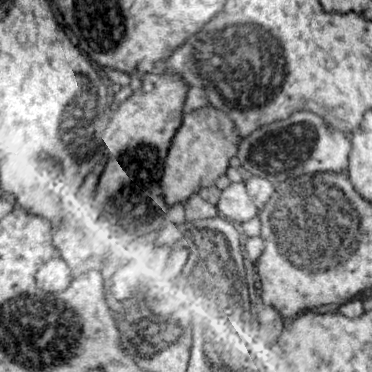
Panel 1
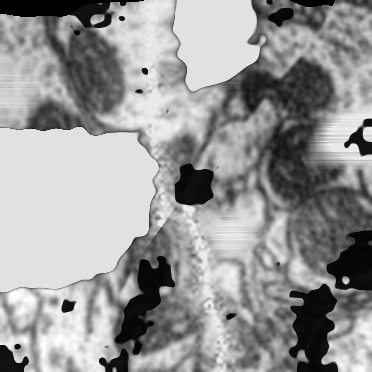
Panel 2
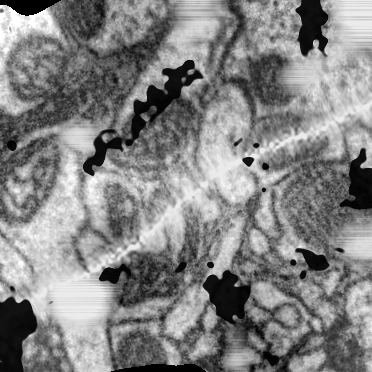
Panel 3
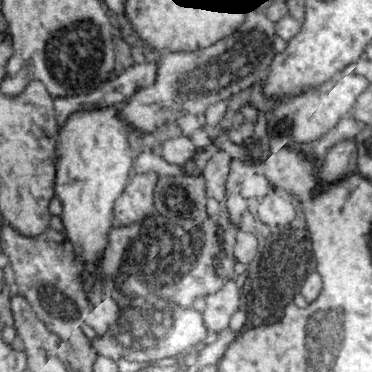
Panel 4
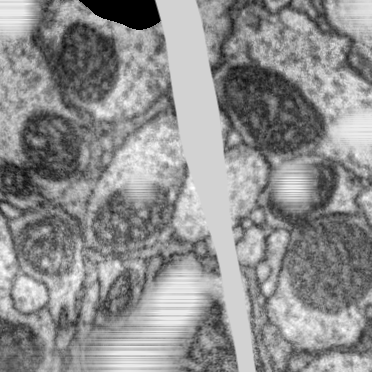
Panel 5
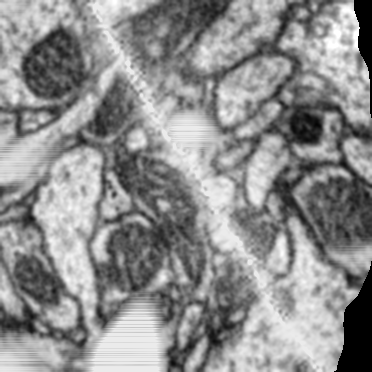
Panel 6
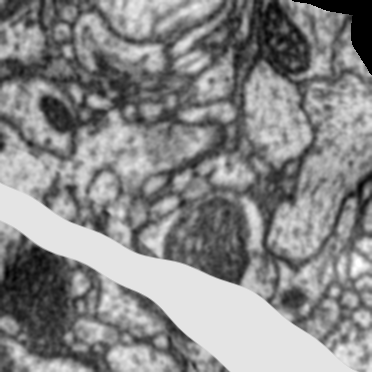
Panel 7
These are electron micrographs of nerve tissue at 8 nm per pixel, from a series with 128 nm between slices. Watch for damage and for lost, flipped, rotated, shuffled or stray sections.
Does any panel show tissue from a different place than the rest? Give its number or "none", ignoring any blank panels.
none

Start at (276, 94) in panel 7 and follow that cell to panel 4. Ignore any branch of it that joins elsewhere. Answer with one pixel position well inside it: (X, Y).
(93, 156)

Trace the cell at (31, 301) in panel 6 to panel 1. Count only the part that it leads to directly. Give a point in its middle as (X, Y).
(53, 276)

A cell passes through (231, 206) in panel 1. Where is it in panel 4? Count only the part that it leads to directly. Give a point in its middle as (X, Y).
(274, 211)

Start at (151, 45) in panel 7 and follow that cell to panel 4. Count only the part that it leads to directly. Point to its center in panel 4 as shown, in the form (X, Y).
(187, 84)

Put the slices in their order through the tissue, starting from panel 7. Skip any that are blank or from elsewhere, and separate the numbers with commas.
7, 4, 6, 3, 2, 5, 1

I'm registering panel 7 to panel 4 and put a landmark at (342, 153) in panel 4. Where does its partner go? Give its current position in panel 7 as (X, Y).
(2, 155)

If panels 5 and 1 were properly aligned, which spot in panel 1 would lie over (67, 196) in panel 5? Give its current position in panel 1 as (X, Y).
(89, 165)

